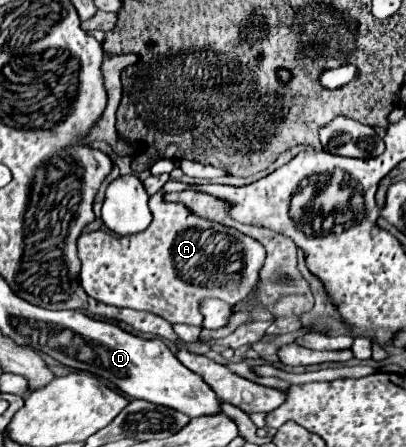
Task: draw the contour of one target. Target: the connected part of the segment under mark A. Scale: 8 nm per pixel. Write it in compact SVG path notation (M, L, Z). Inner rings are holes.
M163 187L155 195L151 196L148 206L153 215L151 225L135 235L111 235L105 231L91 231L79 237L79 259L83 263L81 267L81 285L85 293L101 303L115 305L115 307L129 307L137 311L149 311L153 315L163 317L171 325L187 323L201 327L201 313L199 313L199 299L201 297L219 297L227 301L229 305L237 305L241 297L245 295L241 291L241 285L245 281L239 281L239 271L245 269L245 279L255 279L259 275L259 269L265 261L265 249L259 241L239 233L237 229L231 229L191 213L183 203L167 203L163 201ZM223 232L227 234L227 241L221 247Z

